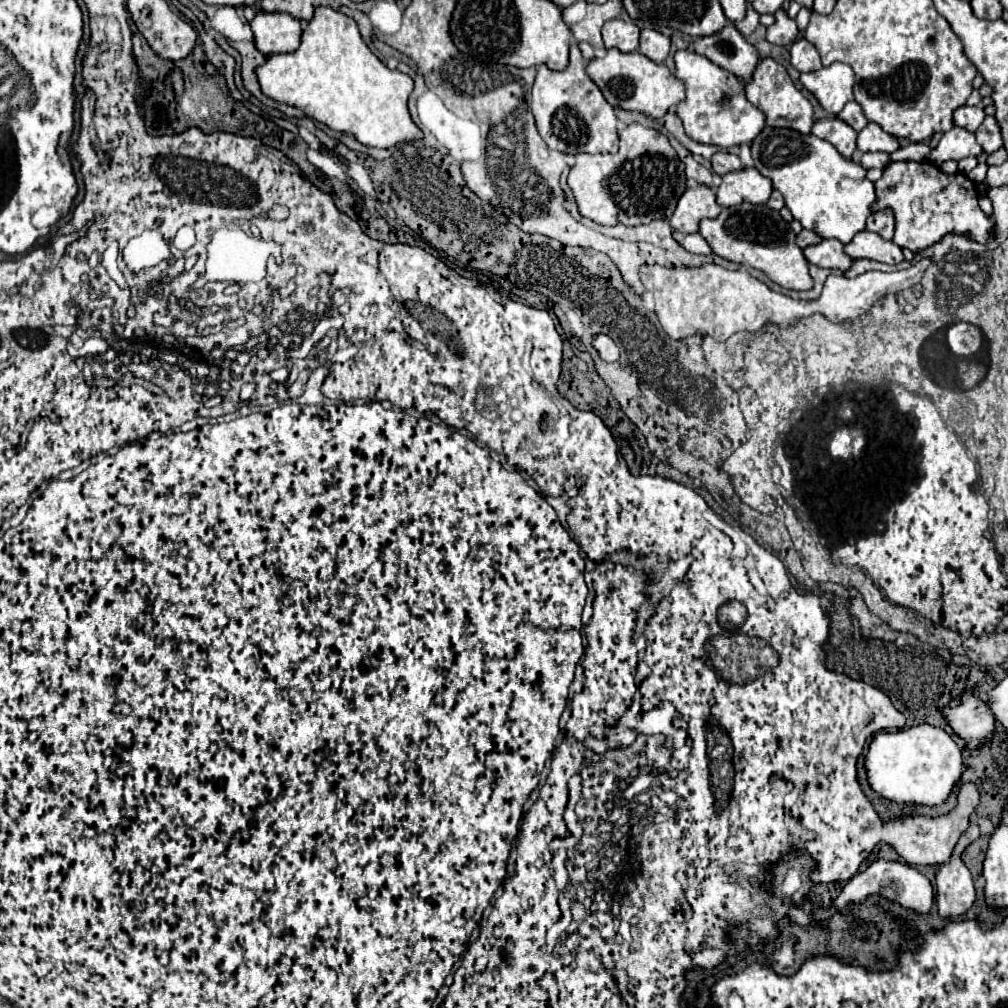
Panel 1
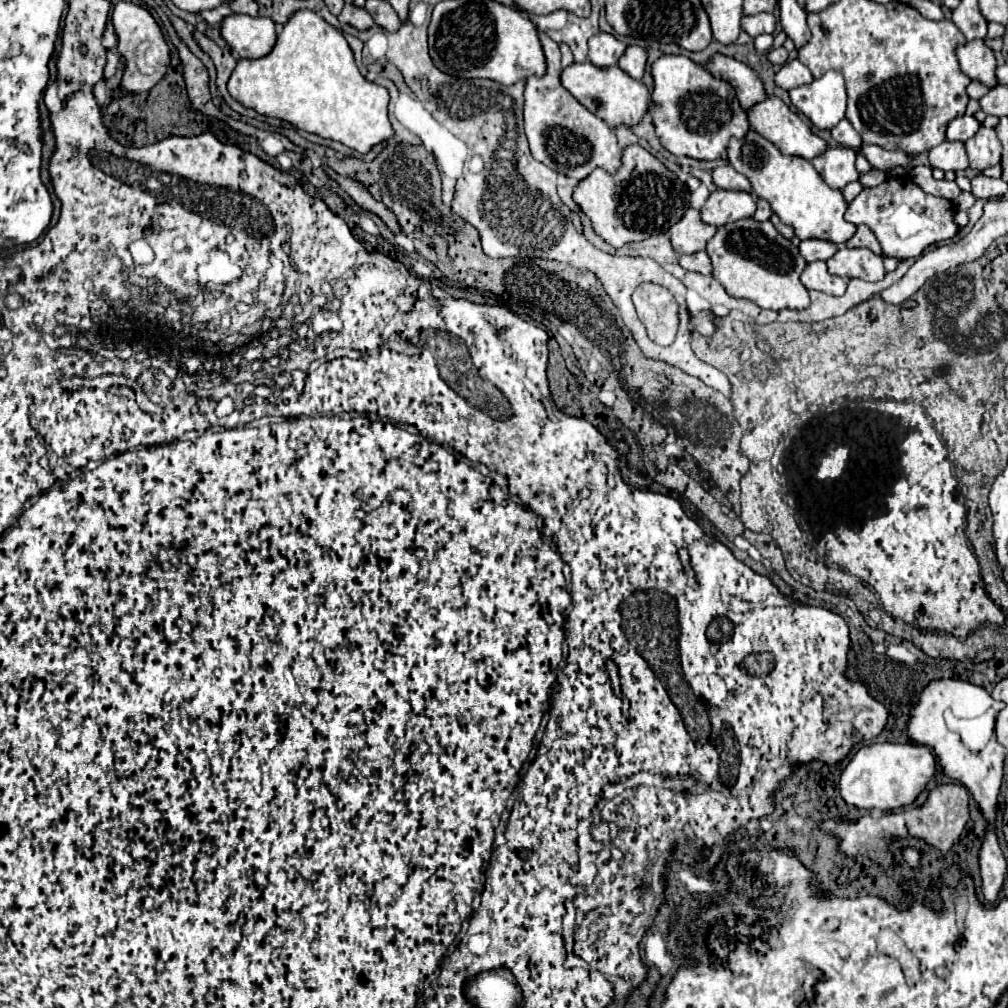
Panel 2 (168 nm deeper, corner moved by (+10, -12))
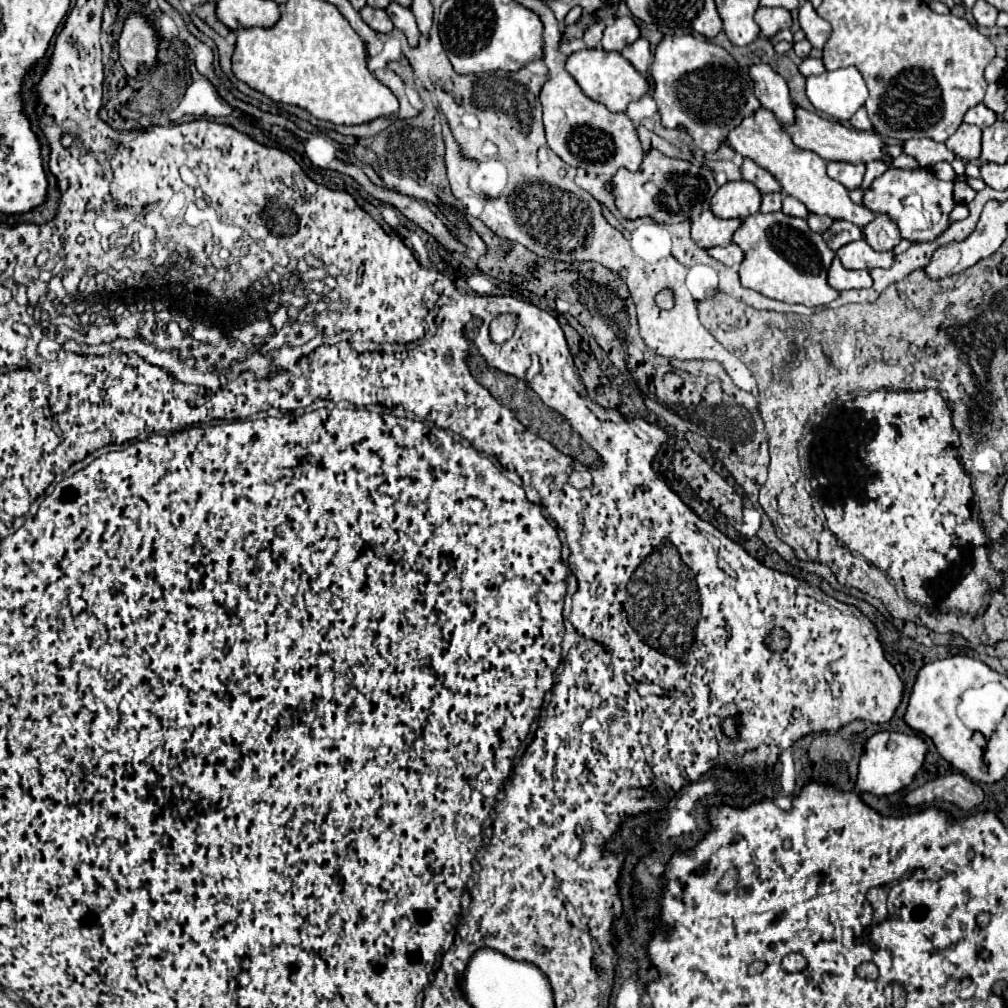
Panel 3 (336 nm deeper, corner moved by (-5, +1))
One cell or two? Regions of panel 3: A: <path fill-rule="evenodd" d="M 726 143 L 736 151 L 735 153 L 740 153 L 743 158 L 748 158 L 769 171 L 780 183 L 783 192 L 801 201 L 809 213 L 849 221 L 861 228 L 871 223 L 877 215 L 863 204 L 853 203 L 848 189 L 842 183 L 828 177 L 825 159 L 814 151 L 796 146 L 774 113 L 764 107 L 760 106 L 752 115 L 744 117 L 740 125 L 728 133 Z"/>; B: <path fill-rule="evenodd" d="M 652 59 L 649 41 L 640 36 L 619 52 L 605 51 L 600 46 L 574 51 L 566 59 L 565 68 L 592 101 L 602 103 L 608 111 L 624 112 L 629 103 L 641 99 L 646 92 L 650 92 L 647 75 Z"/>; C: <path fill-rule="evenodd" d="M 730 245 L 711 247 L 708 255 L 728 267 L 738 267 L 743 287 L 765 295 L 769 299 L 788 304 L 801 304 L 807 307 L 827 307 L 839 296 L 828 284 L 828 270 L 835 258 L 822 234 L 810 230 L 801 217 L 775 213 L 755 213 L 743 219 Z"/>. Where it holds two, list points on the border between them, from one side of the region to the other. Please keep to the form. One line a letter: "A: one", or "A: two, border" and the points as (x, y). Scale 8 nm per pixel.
A: one
B: two, border (619, 51), (642, 75), (646, 76)
C: two, border (733, 241), (743, 252), (743, 259), (738, 267)

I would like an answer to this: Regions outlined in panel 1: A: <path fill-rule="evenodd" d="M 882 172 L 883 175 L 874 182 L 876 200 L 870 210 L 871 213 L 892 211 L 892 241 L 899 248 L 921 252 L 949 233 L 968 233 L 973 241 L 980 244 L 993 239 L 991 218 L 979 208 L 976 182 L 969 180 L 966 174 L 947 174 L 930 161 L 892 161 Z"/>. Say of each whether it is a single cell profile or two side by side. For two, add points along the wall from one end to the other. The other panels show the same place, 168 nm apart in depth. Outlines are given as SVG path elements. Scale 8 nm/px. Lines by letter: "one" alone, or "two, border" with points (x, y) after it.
A: one

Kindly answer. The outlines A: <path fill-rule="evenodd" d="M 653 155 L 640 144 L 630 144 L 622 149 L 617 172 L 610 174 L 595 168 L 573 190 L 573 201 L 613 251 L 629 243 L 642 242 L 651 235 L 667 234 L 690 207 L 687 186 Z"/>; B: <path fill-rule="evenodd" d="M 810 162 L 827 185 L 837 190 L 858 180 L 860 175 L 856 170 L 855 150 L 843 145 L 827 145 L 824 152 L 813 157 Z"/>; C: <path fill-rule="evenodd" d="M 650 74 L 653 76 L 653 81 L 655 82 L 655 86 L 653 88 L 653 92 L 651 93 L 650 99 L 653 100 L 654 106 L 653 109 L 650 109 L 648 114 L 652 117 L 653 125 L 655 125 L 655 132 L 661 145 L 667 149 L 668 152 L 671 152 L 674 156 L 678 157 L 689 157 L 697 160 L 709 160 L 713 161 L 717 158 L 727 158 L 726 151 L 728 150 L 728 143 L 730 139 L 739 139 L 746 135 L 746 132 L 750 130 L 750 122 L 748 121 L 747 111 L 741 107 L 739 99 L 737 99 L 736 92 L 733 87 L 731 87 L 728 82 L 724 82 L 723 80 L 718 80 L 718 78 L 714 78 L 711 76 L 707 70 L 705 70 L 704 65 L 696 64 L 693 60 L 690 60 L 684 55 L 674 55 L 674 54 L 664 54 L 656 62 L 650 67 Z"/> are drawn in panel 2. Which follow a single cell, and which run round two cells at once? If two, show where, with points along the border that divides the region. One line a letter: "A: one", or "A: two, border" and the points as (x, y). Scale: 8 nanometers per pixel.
A: one
B: one
C: one

